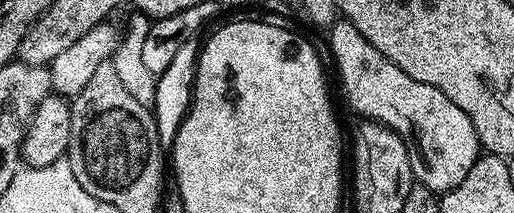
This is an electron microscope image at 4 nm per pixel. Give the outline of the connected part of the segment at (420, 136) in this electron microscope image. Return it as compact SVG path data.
M337 19L327 36L328 48L336 59L340 84L344 87L349 106L365 121L384 124L410 142L419 163L420 160L424 163L424 169L418 172L421 185L437 194L454 190L482 155L474 122L470 122L470 118L466 118L466 114L458 110L442 90L426 86L426 82L414 82L410 74L398 70L390 58L374 50L374 46L358 34L350 21Z

